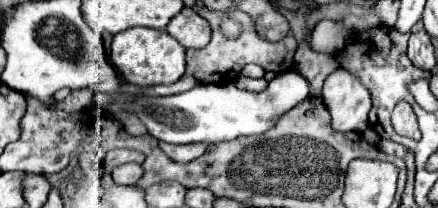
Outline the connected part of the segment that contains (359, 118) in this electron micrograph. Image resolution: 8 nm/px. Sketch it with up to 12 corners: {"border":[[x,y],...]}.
{"border":[[345,69],[323,85],[333,129],[363,133],[371,95]]}

